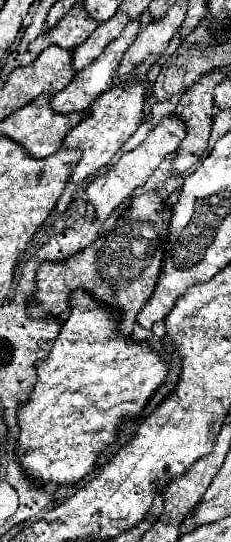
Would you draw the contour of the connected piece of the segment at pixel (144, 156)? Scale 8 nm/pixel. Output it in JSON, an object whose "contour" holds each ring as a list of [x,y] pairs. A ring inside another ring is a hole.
{"contour":[[[171,115],[171,117],[163,119],[163,121],[149,133],[149,137],[147,137],[137,149],[125,153],[105,175],[95,177],[95,179],[91,181],[91,185],[87,187],[87,191],[85,191],[85,193],[87,193],[87,203],[89,203],[89,205],[93,207],[93,211],[95,211],[95,219],[97,219],[97,221],[107,221],[109,215],[111,215],[119,205],[123,205],[123,203],[133,195],[133,191],[135,191],[139,185],[145,185],[145,183],[147,183],[147,179],[149,179],[151,173],[159,167],[159,163],[165,161],[167,157],[171,157],[171,155],[177,151],[177,147],[179,147],[179,143],[181,143],[183,137],[185,137],[185,125],[183,125],[175,115]]]}

